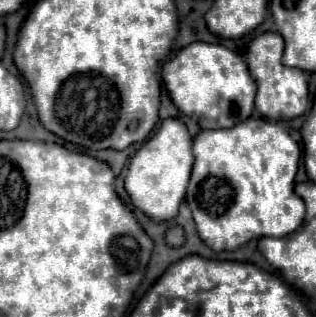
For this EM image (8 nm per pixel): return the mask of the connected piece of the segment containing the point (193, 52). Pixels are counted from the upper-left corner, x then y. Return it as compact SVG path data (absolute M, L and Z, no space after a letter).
M195 41L183 47L173 59L163 65L163 83L177 109L199 123L201 129L233 127L253 113L255 79L249 73L243 57L223 45Z

